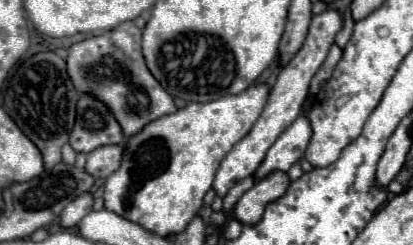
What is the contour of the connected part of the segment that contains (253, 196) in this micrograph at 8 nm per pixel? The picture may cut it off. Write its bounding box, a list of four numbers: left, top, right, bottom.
[235,171,289,225]

